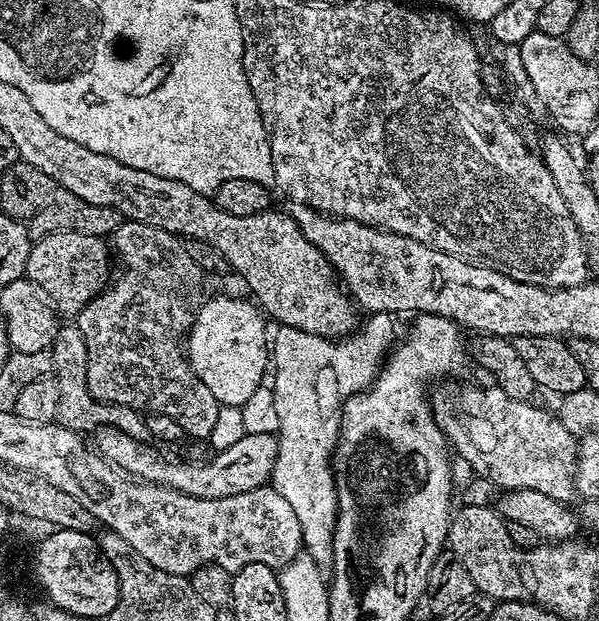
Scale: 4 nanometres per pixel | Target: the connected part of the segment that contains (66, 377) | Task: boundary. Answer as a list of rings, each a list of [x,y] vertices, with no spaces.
[[[61,327],[56,333],[56,339],[53,340],[50,351],[54,376],[60,381],[60,407],[65,413],[69,412],[68,420],[66,419],[67,427],[75,428],[81,434],[87,433],[87,428],[92,428],[91,430],[117,428],[122,434],[128,434],[135,440],[144,442],[149,439],[145,417],[135,408],[127,408],[121,404],[104,404],[90,394],[86,382],[86,366],[88,365],[86,342],[82,338],[79,327]]]

